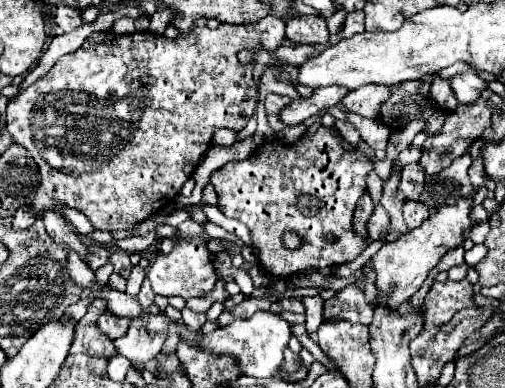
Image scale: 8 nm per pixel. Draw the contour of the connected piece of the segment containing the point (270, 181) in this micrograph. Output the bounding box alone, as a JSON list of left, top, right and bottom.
[211,125,373,277]

